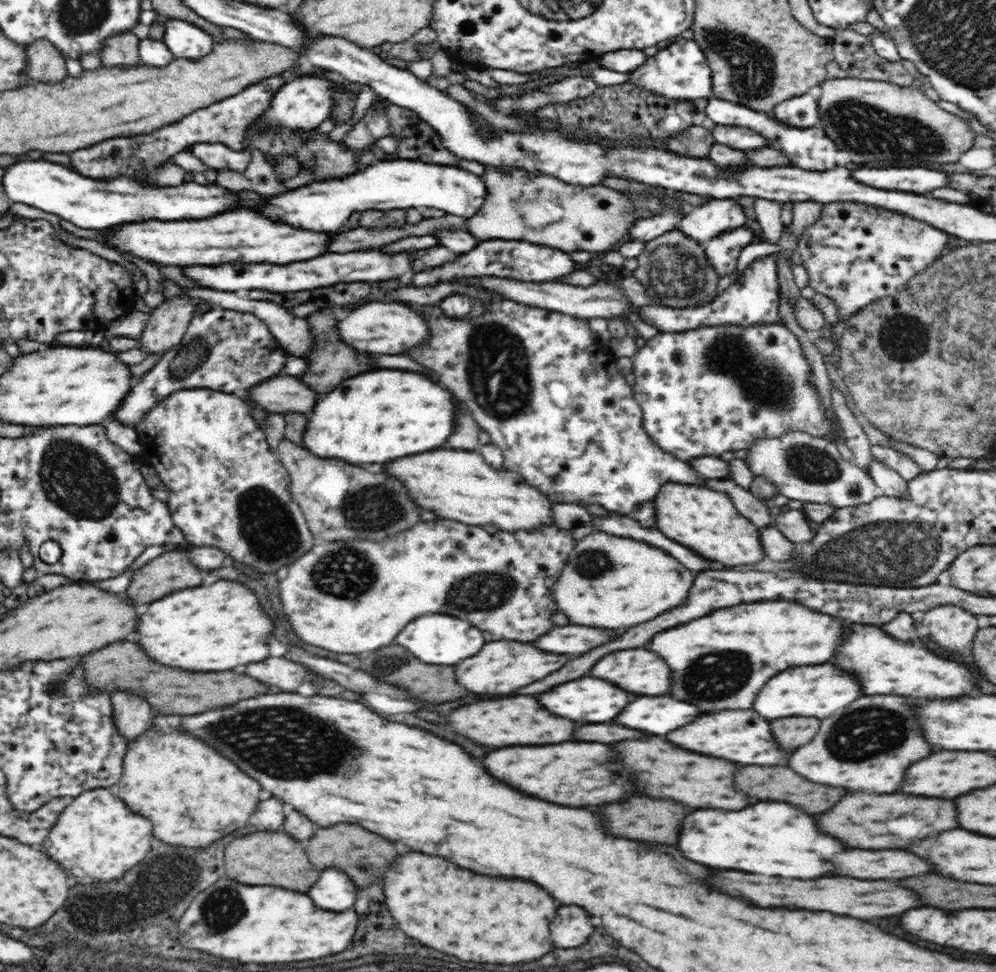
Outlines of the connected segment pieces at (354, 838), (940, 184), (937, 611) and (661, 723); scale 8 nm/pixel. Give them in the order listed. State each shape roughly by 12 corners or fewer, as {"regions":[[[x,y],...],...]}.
{"regions":[[[358,824],[318,828],[306,852],[316,868],[338,866],[368,888],[394,864]],[[927,168],[850,173],[858,184],[930,196],[951,188],[948,174]],[[956,604],[925,613],[929,638],[962,652],[978,620]],[[640,696],[618,724],[668,734],[702,708],[672,696]]]}

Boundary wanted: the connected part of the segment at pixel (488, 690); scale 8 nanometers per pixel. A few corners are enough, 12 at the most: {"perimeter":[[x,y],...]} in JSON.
{"perimeter":[[512,640],[458,664],[476,694],[506,694],[574,658]]}

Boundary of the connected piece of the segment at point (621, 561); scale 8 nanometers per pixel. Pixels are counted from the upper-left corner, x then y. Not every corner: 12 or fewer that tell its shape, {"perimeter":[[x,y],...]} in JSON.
{"perimeter":[[594,531],[554,590],[574,624],[608,630],[684,606],[694,574]]}

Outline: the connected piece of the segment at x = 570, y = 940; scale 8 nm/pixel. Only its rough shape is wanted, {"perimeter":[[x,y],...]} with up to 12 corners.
{"perimeter":[[564,906],[550,924],[554,946],[576,948],[592,924],[582,908]]}

